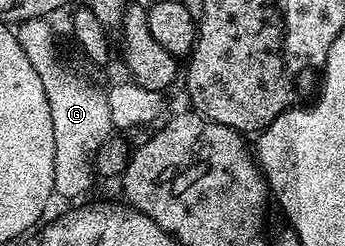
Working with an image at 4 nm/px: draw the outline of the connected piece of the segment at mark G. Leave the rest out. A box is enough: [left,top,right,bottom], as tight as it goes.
[16,19,111,201]

